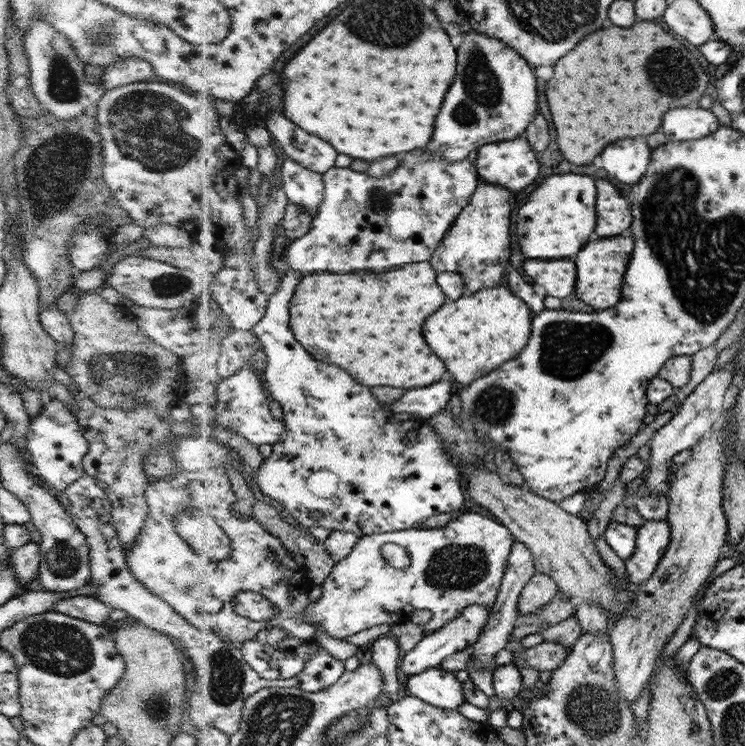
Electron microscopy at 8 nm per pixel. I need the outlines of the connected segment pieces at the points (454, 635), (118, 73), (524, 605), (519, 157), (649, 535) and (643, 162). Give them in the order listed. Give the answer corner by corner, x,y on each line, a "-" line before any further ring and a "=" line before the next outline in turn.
474,604
468,607
458,618
448,623
446,627
440,628
439,631
426,635
420,644
416,645
414,650
411,650
404,656
401,662
400,669
406,676
418,675
424,673
432,668
440,667
442,662
454,654
454,652
460,652
461,650
469,651
473,644
480,638
483,631
483,626
486,626
488,619
491,618
491,612
488,612
486,606
480,606
480,604
=
120,59
116,64
107,67
102,84
106,91
136,82
147,81
154,75
154,68
144,59
=
541,573
534,574
534,577
526,583
518,598
518,613
530,614
542,609
544,605
551,603
557,597
559,589
552,578
=
521,136
519,139
504,140
499,143
484,144
482,147
478,147
474,165
479,171
479,177
482,178
482,182
488,182
490,185
504,186
504,189
512,192
513,198
516,196
516,192
526,190
526,186
540,172
538,158
536,158
534,150
530,146
531,144
527,139
=
645,519
637,533
636,552
625,561
625,571
638,588
655,575
659,561
671,545
672,530
667,520
=
624,138
616,140
604,150
600,160
592,164
596,168
604,168
612,178
624,184
637,184
646,174
650,162
650,148
640,138

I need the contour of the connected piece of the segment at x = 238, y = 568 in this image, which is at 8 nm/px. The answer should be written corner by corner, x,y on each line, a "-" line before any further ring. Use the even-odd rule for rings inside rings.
222,461
221,463
209,467
181,466
173,476
160,479
160,481
158,482
148,483
148,486
145,488
145,495
149,506
148,516
145,520
142,532
140,532
140,535
138,535
138,540
136,540
136,544
132,544
132,550
128,550
128,554
125,554
125,558
126,563
128,564
128,571
130,571
130,573
134,575
134,579
138,580
138,582
141,582
151,594
154,594
155,596
158,596
161,600
164,600
164,602
166,602
176,613
181,614
182,618
185,618
192,626
202,629
214,629
214,631
216,633
219,633
223,638
231,642
235,642
237,645
240,645
247,640
257,638
257,635
266,626
268,628
280,627
289,630
292,636
296,638
308,640
315,639
316,627
314,627
312,623
304,620
305,614
307,613
306,611
308,611
310,604
312,604
312,600
310,600
310,592
314,590
315,583
313,582
312,578
308,576
308,570
306,570
305,566
298,564
298,562
294,560
296,551
290,548
286,548
282,539
276,537
273,533
270,533
270,530
266,529
266,527
264,527
264,525
262,525
262,523
260,523
260,521
255,517
251,516
248,519
243,519
242,517
237,518
234,515
234,511
232,512
232,506
234,506
234,504
238,502
238,496
236,496
236,492
234,492
234,486
232,486
232,480
230,480
230,474
228,473
228,466
226,461
-
184,509
190,509
191,511
200,510
202,512
207,512
208,510
210,510
211,512
214,512
214,515
217,517
218,523
224,528
224,531
226,531
226,533
232,538
233,554
231,555
231,557
229,557
227,560
216,561
213,560
210,556
202,557
201,555
196,555
189,548
188,544
176,533
175,530
175,516
-
242,592
256,592
262,594
263,596
266,596
268,599
272,600
272,603
274,603
274,605
278,607
278,609
280,609
279,615
271,621
262,623
252,620
247,616
242,616
236,611
235,608
235,597
239,594
242,594

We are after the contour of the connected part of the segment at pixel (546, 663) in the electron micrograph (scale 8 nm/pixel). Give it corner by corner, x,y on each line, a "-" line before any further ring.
548,641
525,649
520,661
512,662
512,664
518,666
522,662
522,664
547,675
549,671
557,670
564,663
568,654
571,654
570,647
566,648
558,643

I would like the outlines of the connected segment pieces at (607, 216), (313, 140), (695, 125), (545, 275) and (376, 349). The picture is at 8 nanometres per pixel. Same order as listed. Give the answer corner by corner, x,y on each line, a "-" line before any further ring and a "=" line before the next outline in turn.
598,178
596,185
600,186
600,200
596,200
596,210
600,212
600,228
596,228
596,234
602,238
621,235
626,228
630,229
630,222
633,220
628,202
608,180
=
271,112
266,121
279,147
306,168
325,175
336,166
340,152
330,142
320,136
312,136
282,113
=
676,108
668,112
662,132
670,141
696,140
718,130
718,120
711,110
704,108
=
528,260
524,262
524,272
544,286
548,296
564,298
574,290
576,268
570,260
=
431,261
416,262
403,265
404,268
394,270
394,272
386,272
386,274
376,274
376,272
366,272
366,274
312,274
305,276
300,281
300,288
294,296
294,304
292,304
292,328
296,328
296,336
298,340
318,358
330,364
340,364
342,368
348,368
348,372
352,372
352,376
356,376
356,380
360,380
360,384
368,384
368,386
396,386
396,388
422,388
422,386
430,386
436,384
440,380
444,380
444,376
448,374
446,362
434,354
434,350
430,348
430,344
426,342
424,336
424,324
426,320
436,314
448,300
446,292
442,290
443,286
439,283
439,272
435,269
435,265

